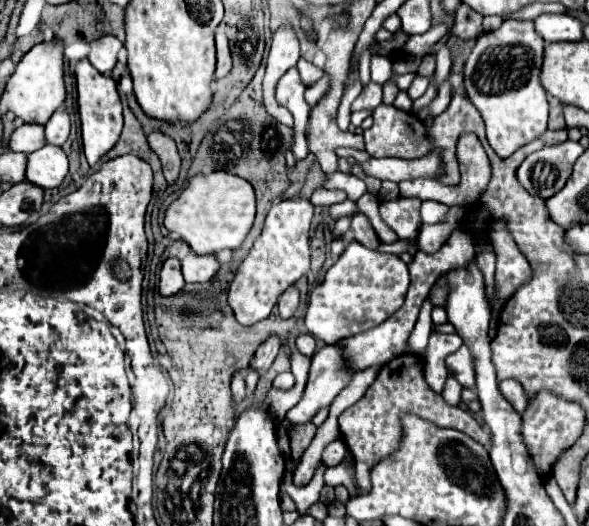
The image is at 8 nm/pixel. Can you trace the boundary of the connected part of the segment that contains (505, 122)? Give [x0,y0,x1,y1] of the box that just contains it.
[464,20,548,158]

